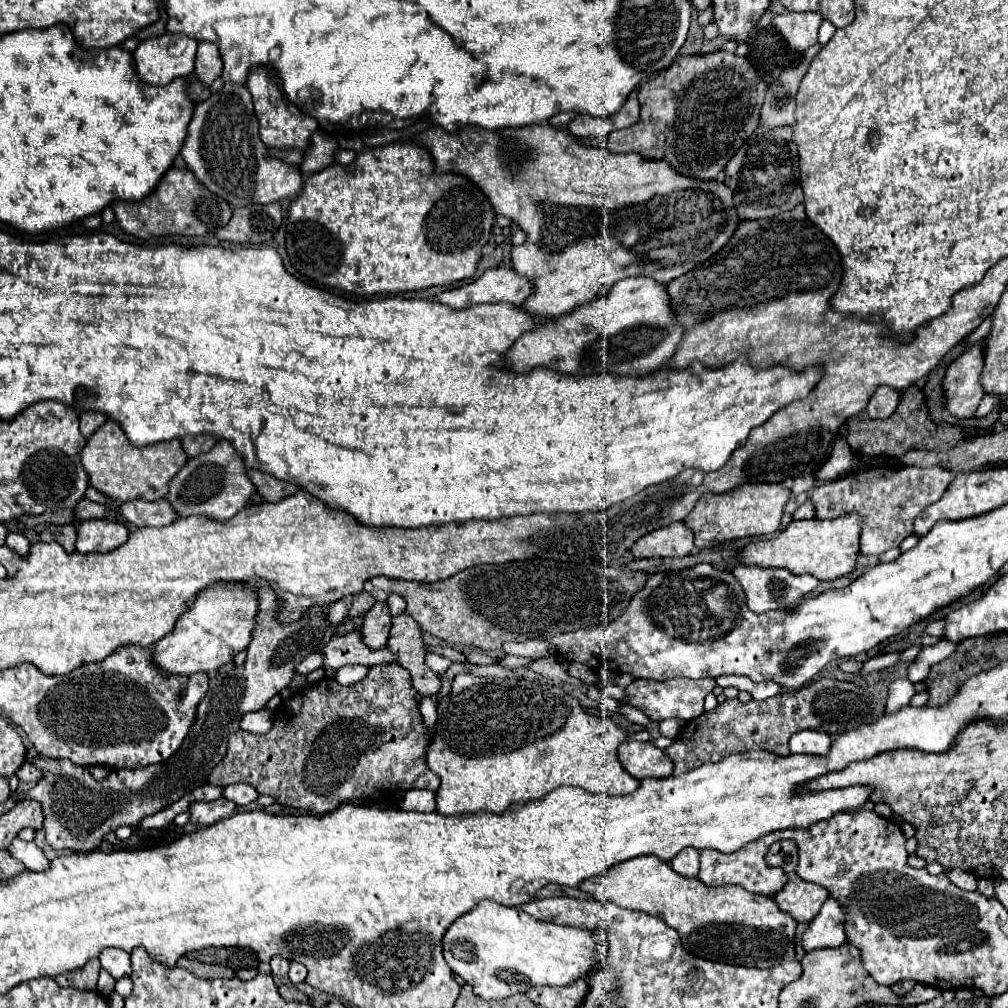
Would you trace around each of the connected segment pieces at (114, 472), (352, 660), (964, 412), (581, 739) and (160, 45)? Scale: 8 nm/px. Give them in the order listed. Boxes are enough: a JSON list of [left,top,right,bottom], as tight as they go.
[[82,421,188,501],[320,631,396,669],[942,341,984,419],[428,673,640,815],[134,33,198,85]]

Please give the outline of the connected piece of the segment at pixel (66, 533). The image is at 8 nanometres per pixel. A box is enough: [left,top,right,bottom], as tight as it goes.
[40,525,76,551]

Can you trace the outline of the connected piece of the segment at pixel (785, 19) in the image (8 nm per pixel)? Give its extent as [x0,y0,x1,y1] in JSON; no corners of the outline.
[774,11,822,51]

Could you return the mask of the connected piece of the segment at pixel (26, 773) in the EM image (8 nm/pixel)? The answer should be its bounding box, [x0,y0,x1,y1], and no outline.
[16,763,42,781]

